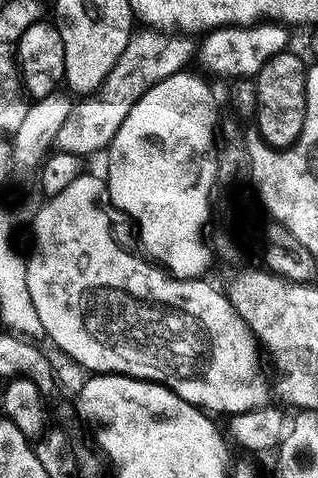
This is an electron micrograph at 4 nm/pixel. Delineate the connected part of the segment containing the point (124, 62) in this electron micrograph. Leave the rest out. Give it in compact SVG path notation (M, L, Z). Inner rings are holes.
M150 28L134 31L132 38L127 42L126 49L119 56L119 62L112 67L103 87L98 91L97 96L100 100L85 98L72 107L65 124L57 134L56 147L62 152L69 152L82 158L99 151L102 153L108 149L119 126L123 124L123 119L127 118L132 106L135 106L135 102L163 78L184 71L196 54L197 42L190 35L178 32L167 33Z

